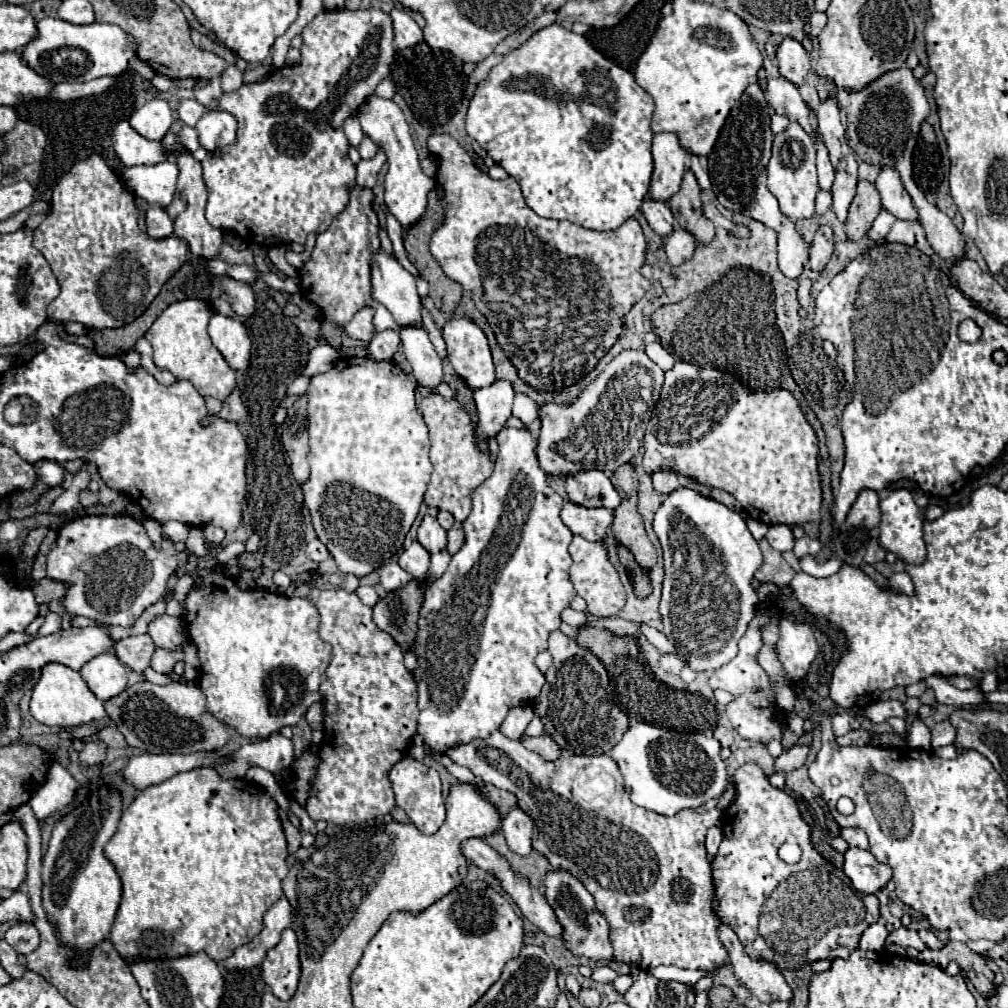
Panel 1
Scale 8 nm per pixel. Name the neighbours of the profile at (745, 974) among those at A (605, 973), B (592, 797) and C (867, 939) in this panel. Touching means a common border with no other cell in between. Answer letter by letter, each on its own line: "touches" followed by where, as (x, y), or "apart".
A: apart
B: touches (722, 942)
C: apart

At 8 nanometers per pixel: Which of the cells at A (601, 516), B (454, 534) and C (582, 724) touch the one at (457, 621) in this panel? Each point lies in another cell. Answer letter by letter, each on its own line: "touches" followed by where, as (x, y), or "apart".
A: touches (563, 521)
B: touches (463, 538)
C: touches (541, 688)

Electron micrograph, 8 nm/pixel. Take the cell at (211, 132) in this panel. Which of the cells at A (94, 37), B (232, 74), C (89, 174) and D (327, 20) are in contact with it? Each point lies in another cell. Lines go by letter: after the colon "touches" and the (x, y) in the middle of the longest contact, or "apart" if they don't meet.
A: apart
B: apart
C: apart
D: touches (235, 131)

